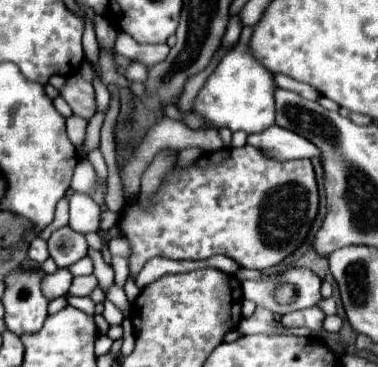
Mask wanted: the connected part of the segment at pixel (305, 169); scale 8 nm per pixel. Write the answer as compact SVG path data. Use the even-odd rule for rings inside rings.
M241 147L241 149L221 149L221 151L215 151L215 153L205 153L203 157L199 157L197 161L193 161L189 167L185 167L183 171L177 171L173 169L171 175L163 181L163 185L159 187L159 191L153 195L153 207L149 211L141 209L137 203L129 203L125 213L121 215L121 227L123 227L123 235L131 241L133 247L133 255L129 259L129 269L133 275L137 275L143 265L151 259L151 257L173 257L173 259L207 259L207 255L229 255L233 261L237 261L241 267L247 267L247 269L269 269L273 265L277 265L279 261L283 261L289 253L293 253L301 243L303 239L307 237L309 229L311 229L311 223L317 215L317 207L319 207L319 195L317 195L317 183L315 183L315 171L311 167L311 161L309 159L291 159L291 161L275 161L275 159L269 159L265 157L261 151L257 151L255 147Z

